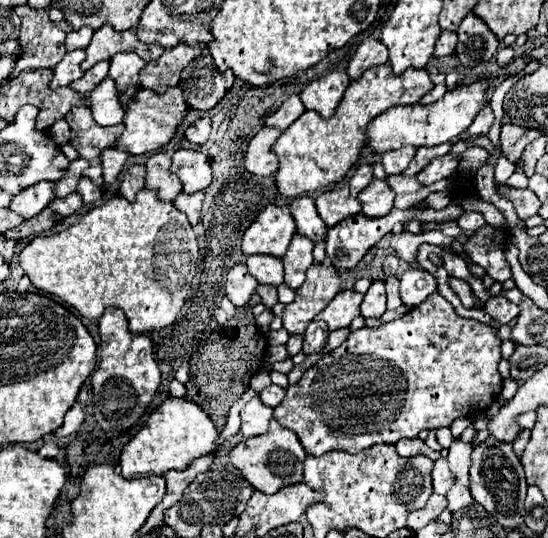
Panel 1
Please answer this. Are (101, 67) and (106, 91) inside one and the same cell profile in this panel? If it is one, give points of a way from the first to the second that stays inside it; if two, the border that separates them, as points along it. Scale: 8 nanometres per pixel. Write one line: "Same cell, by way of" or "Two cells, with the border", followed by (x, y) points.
Two cells, with the border (84, 95), (95, 90), (105, 78), (109, 77)

